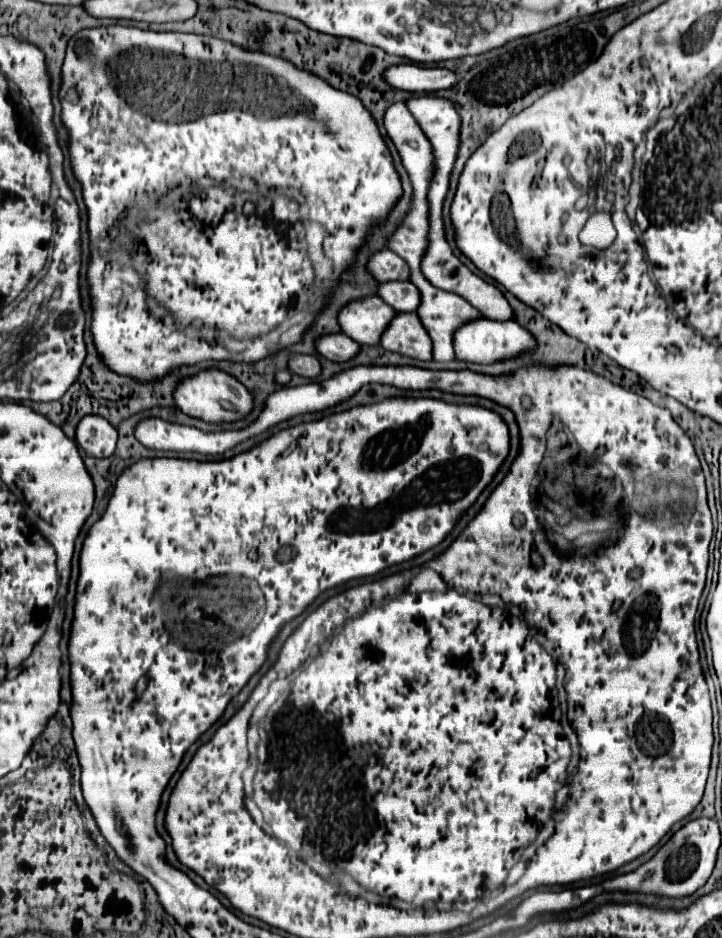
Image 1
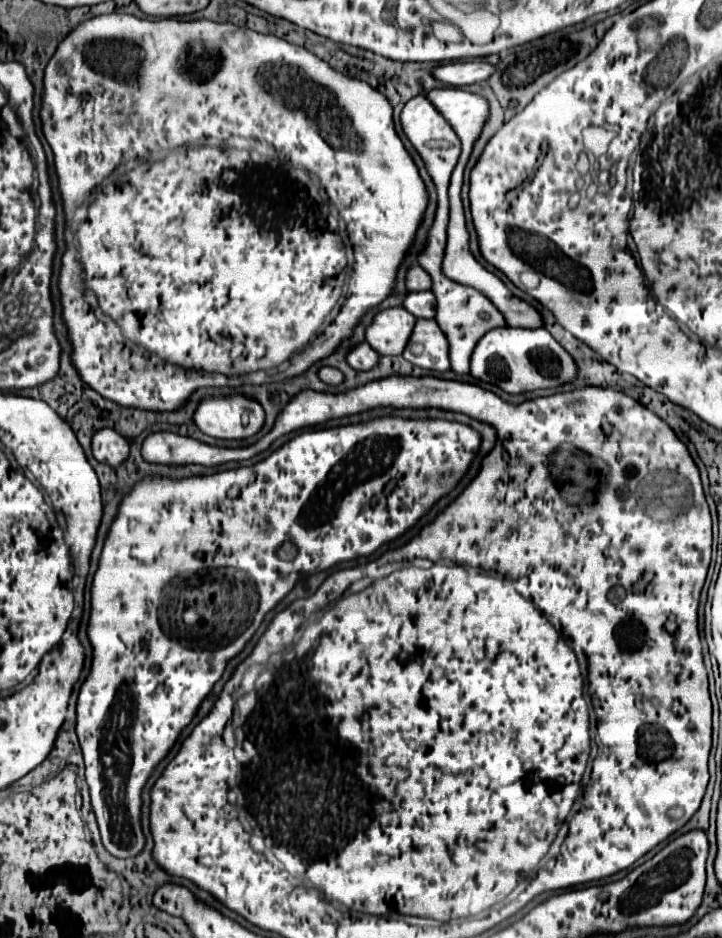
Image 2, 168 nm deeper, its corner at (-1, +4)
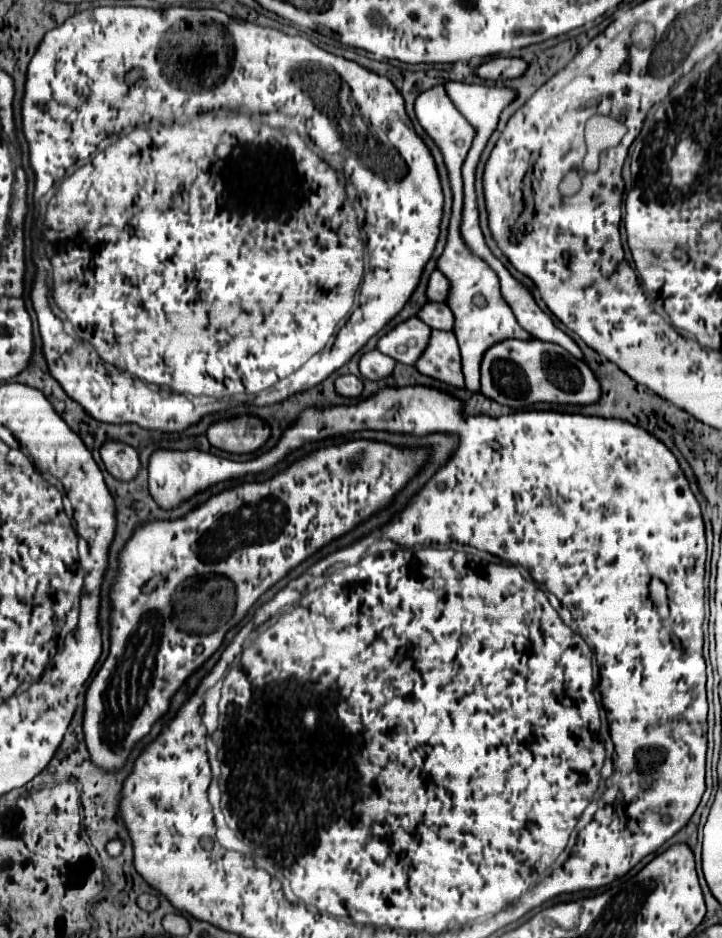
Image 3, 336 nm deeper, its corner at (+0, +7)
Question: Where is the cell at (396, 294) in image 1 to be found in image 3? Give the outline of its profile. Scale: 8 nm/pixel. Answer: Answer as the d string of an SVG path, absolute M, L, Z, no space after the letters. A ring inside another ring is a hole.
M427 303L419 311L419 319L425 321L431 329L441 329L441 331L453 331L453 311L449 309L447 303Z

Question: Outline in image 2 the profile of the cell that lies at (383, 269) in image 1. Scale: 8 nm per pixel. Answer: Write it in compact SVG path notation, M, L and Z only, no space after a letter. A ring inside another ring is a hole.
M410 266L406 272L406 288L408 290L430 290L430 276L420 266Z

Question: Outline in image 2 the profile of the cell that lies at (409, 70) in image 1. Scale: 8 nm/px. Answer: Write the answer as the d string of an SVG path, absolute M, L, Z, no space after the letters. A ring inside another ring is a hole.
M454 62L454 64L442 64L432 70L434 80L448 84L448 86L468 86L482 80L488 80L488 76L494 72L494 66L488 62Z

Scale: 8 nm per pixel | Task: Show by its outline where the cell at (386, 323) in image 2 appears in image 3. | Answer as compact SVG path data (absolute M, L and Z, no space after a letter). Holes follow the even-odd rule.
M411 317L379 339L379 351L399 363L415 365L425 345L429 345L429 333L429 325L417 317Z

